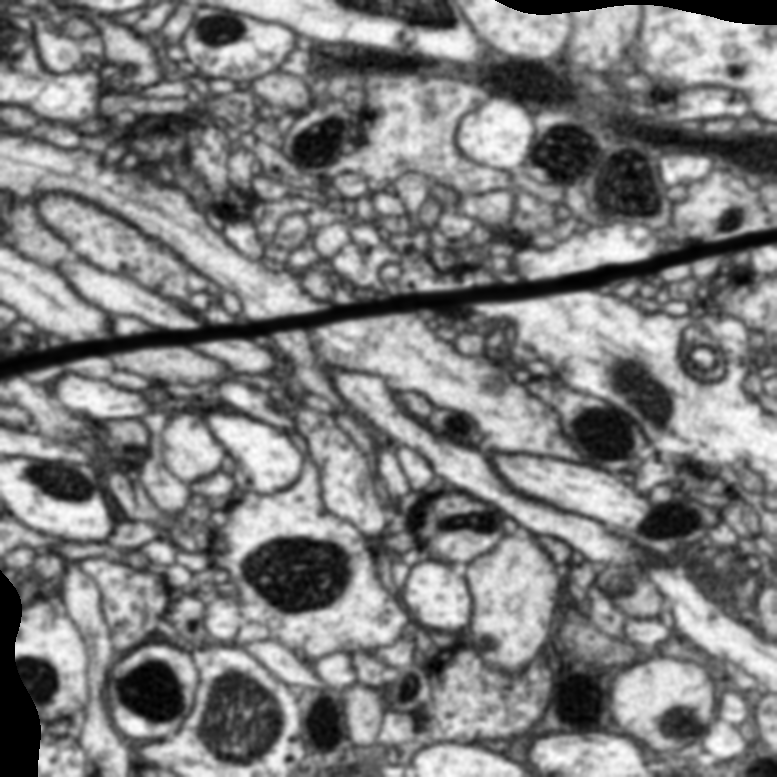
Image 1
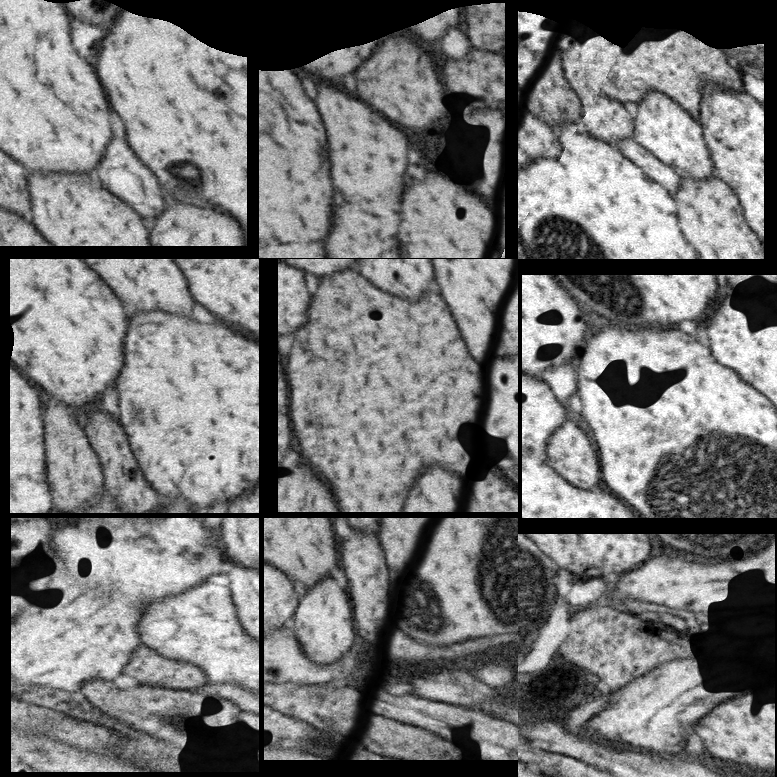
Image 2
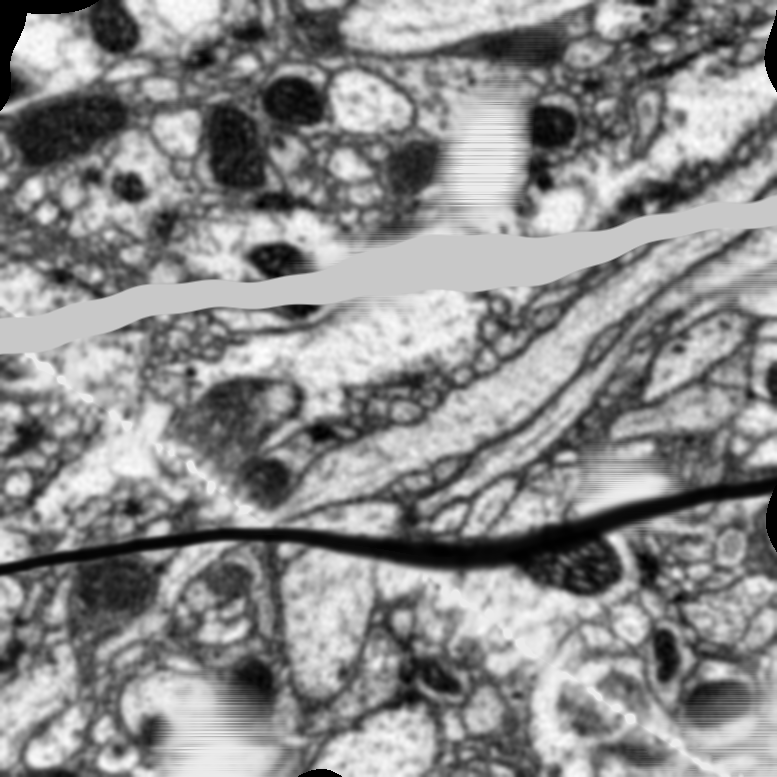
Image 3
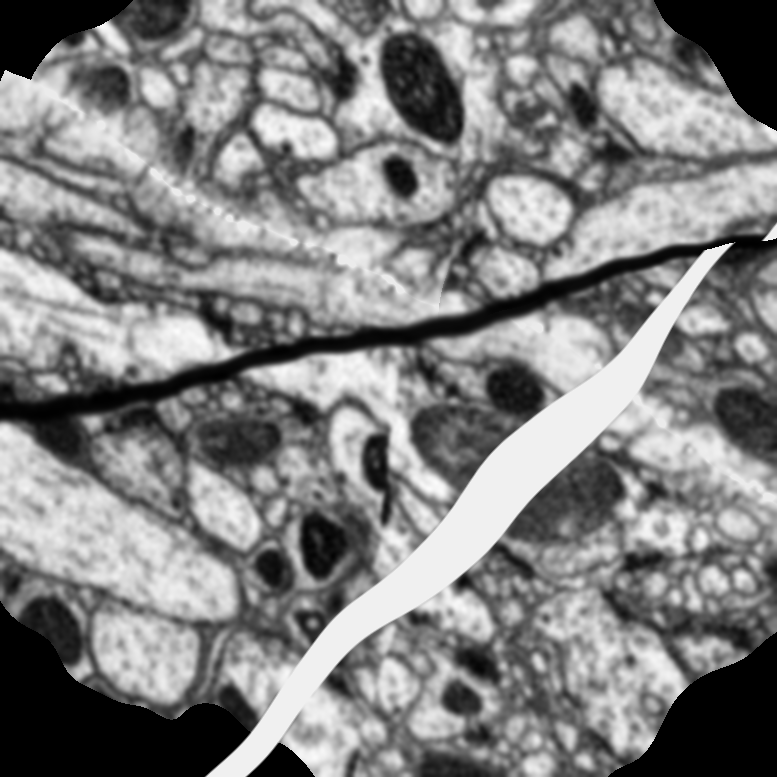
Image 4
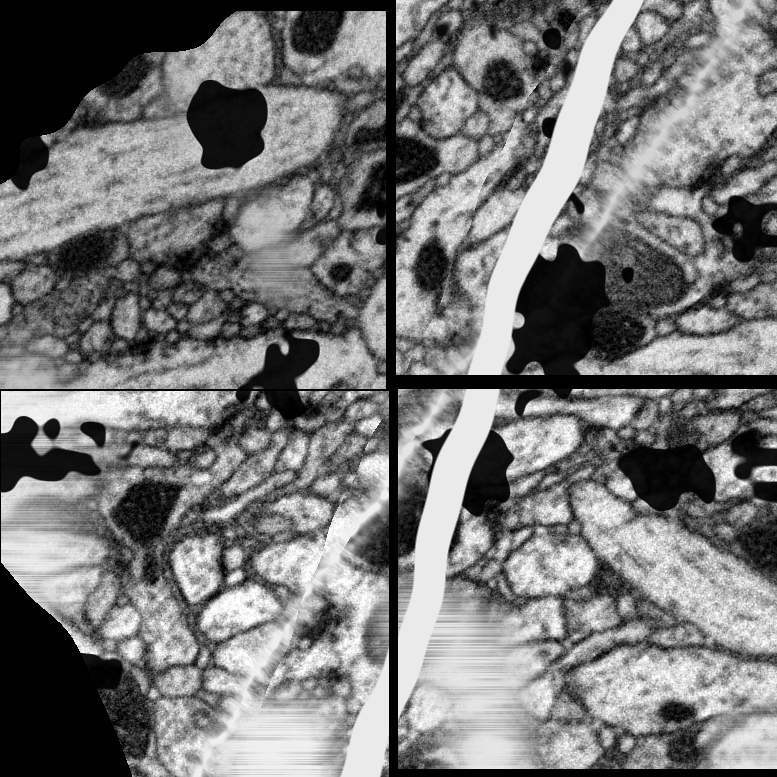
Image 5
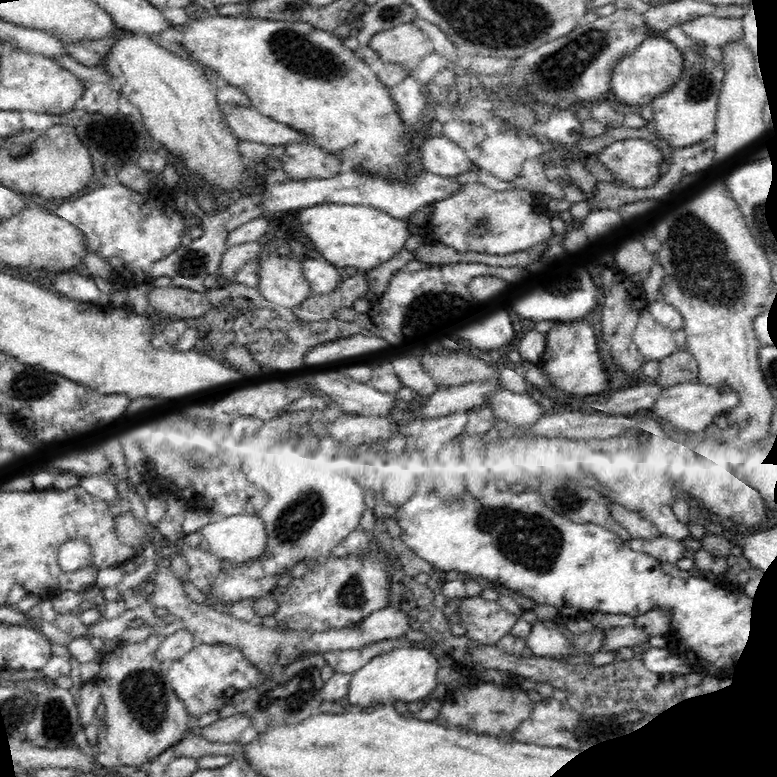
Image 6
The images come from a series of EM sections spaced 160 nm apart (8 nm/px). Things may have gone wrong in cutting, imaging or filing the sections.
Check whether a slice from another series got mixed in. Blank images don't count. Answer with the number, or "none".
2

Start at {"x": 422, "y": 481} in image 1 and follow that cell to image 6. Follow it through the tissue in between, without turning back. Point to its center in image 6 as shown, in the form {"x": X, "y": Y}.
{"x": 410, "y": 372}

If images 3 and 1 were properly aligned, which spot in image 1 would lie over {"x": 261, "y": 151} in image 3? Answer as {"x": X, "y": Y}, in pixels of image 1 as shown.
{"x": 594, "y": 189}

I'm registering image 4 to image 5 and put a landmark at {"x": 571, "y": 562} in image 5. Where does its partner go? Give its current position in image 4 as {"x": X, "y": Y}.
{"x": 539, "y": 210}

